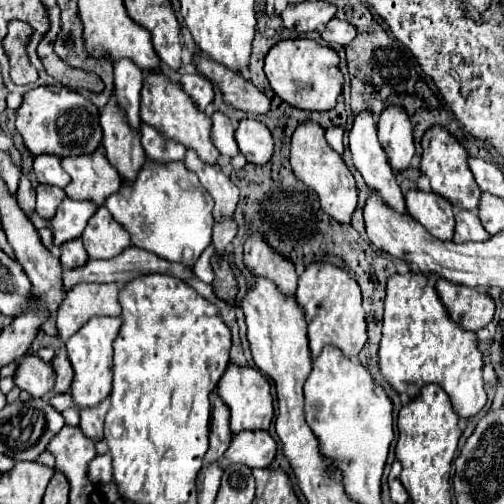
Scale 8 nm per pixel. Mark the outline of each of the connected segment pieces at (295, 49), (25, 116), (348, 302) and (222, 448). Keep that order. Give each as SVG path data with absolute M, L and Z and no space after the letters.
M308 38L284 40L272 46L264 60L264 72L270 88L288 104L302 110L330 110L342 92L342 72L338 66L338 54L326 46Z
M46 86L30 90L22 106L16 112L16 130L22 134L26 148L38 154L76 156L94 152L102 140L102 128L98 124L98 108L78 92L64 86Z
M310 264L298 280L296 302L304 312L308 324L308 340L312 358L318 358L322 348L334 346L346 358L354 358L366 342L366 320L362 310L362 296L356 280L332 264Z
M216 392L210 394L210 402L212 402L212 418L210 418L210 448L206 452L206 460L208 462L216 462L218 458L224 456L224 452L228 450L230 442L232 442L232 430L228 426L228 418L230 418L230 408L222 402L222 398L218 398Z

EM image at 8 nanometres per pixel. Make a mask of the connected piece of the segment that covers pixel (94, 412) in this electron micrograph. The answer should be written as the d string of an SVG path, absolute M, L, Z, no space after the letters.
M108 398L100 402L98 406L92 406L90 410L80 410L80 428L82 432L92 440L102 440L102 428L104 428L104 416L108 410Z

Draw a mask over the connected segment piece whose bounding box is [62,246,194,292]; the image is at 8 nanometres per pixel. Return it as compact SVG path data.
M128 246L122 254L110 258L110 260L88 260L84 266L80 266L78 270L64 270L62 272L62 290L66 292L68 288L76 286L78 282L116 282L116 284L128 284L130 280L144 276L144 274L168 274L168 276L176 276L176 278L190 278L194 276L190 268L182 266L182 264L172 264L166 262L162 258L158 258L156 254L150 254L146 250L138 250L138 246Z

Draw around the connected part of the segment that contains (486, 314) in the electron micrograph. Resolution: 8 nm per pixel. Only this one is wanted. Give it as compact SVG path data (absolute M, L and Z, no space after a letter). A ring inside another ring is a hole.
M444 278L436 282L436 292L448 316L464 330L478 332L494 318L494 302L486 292L468 286L454 286Z

